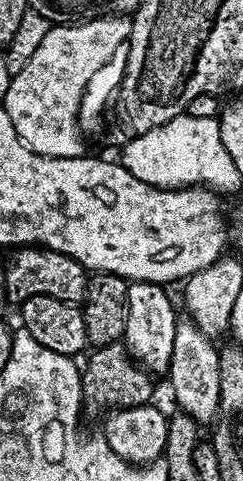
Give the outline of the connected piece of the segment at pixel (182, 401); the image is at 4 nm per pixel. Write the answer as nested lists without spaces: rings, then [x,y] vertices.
[[[181,319],[177,322],[175,331],[175,347],[171,347],[171,363],[167,380],[173,388],[173,397],[177,400],[177,407],[198,423],[212,422],[219,407],[219,359],[218,346],[210,338],[199,331],[195,322]]]

